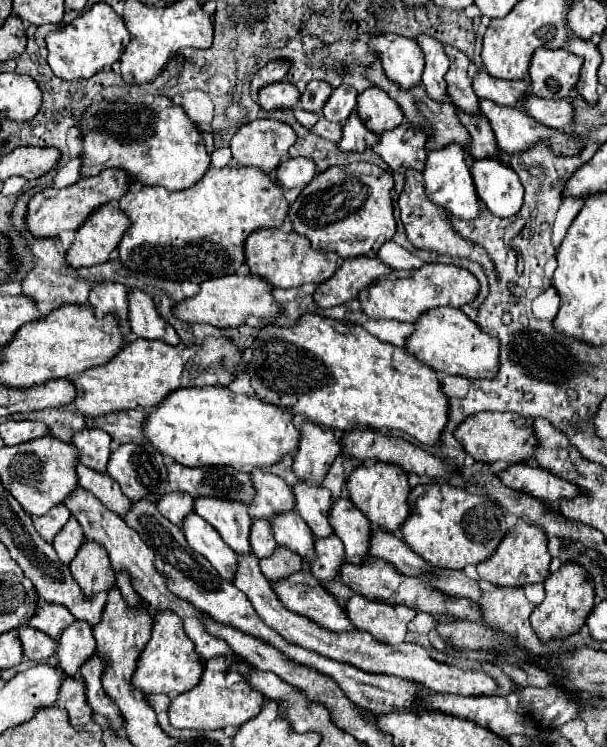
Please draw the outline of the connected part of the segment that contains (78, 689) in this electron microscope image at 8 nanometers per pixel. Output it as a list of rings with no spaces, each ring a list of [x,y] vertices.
[[[67,677],[59,689],[59,707],[65,707],[69,713],[69,723],[73,727],[87,725],[93,719],[93,713],[85,701],[85,683],[73,677]]]

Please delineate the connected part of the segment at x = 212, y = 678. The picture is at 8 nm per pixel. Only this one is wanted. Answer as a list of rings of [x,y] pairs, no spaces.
[[[207,661],[205,671],[201,677],[201,683],[195,685],[193,689],[177,695],[171,705],[169,705],[169,721],[177,729],[197,729],[197,731],[207,731],[207,729],[225,729],[227,725],[239,727],[245,721],[253,719],[259,715],[263,707],[263,695],[255,689],[251,689],[245,683],[225,687],[223,685],[223,675],[225,675],[225,661]]]

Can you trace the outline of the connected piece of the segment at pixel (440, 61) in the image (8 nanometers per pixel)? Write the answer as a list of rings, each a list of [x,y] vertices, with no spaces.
[[[421,35],[417,41],[425,53],[425,73],[421,81],[427,95],[435,101],[451,101],[445,81],[445,73],[449,71],[449,57],[443,51],[443,45],[427,35]]]

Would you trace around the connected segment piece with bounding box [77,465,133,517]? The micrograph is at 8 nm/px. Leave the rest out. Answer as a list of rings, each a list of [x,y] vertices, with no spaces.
[[[79,465],[77,475],[79,475],[79,485],[89,493],[93,493],[109,511],[117,513],[119,517],[125,517],[133,507],[133,501],[123,495],[117,481],[113,481],[107,473],[97,473],[85,465]]]

